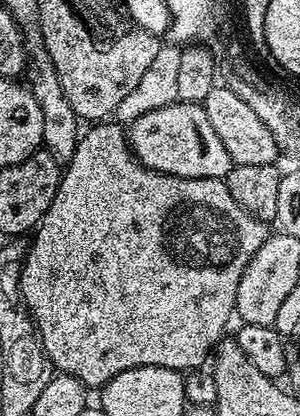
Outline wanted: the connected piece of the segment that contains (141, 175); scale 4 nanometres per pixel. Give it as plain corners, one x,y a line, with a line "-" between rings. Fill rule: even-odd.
95,123
91,129
80,136
77,147
73,151
70,161
66,162
62,170
57,195
53,195
53,203
49,203
49,211
40,219
33,236
29,241
27,258
23,260
23,270
19,276
19,291
39,331
39,338
43,340
43,350
47,353
52,366
60,373
68,373
81,379
88,387
101,387
113,375
121,375
121,371
133,367
156,365
169,367
180,371
198,369
204,364
203,360
212,356
213,350
224,336
223,328
227,320
235,313
235,292
237,283
241,283
241,275
253,259
257,247
265,243
269,229
259,218
249,215
229,195
226,180
218,177
202,177
189,179
188,177
174,177
147,169
135,160
135,155
127,144
124,126
119,123

